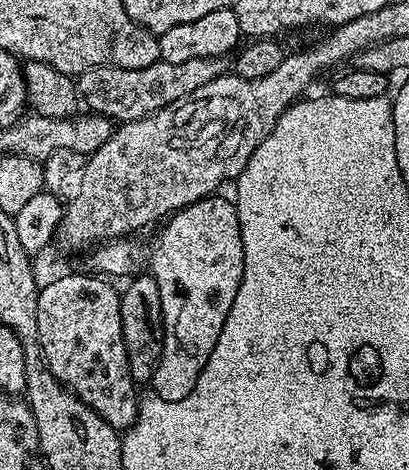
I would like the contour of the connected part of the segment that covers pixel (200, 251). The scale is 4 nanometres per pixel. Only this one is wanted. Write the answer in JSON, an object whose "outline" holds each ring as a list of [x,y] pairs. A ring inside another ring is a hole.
{"outline":[[[209,196],[177,210],[159,227],[160,235],[148,254],[147,269],[158,284],[164,317],[164,347],[150,389],[162,400],[190,396],[214,344],[218,344],[230,304],[238,296],[244,267],[238,212],[235,201],[220,197]]]}

